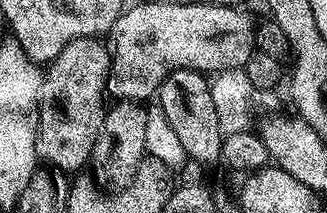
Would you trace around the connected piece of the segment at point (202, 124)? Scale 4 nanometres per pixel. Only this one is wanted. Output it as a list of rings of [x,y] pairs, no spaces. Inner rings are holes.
[[[174,69],[159,85],[157,108],[169,119],[169,127],[177,134],[181,147],[185,147],[187,158],[202,163],[219,161],[223,155],[223,138],[218,122],[216,108],[213,105],[211,81],[196,69]]]

